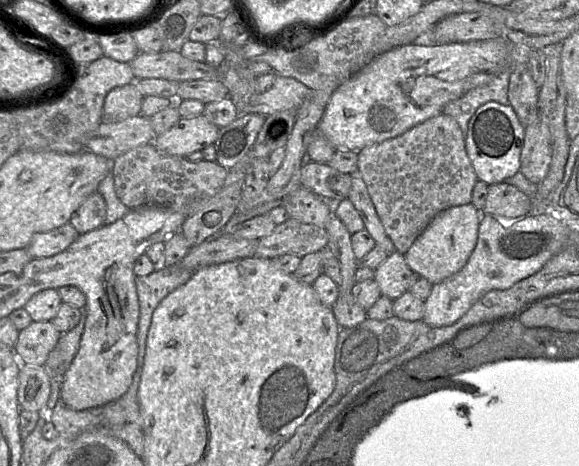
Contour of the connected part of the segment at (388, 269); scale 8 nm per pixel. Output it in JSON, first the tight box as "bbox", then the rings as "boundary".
{"bbox":[374,251,413,301],"boundary":[[[395,251],[375,269],[374,280],[382,295],[394,301],[409,291],[412,277],[413,271],[408,266],[404,254]]]}

